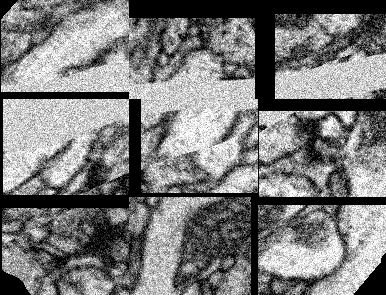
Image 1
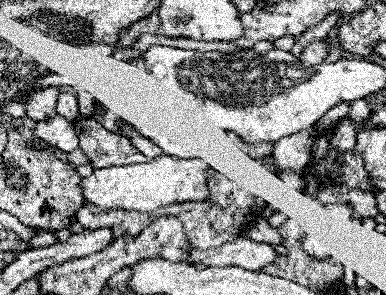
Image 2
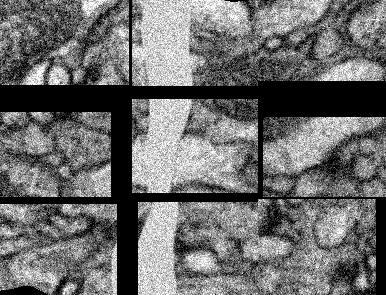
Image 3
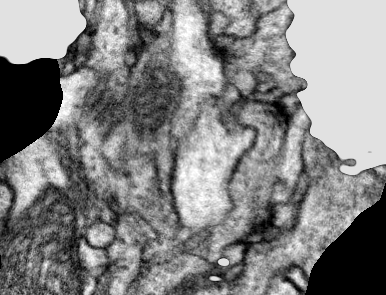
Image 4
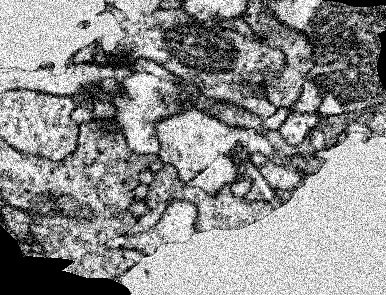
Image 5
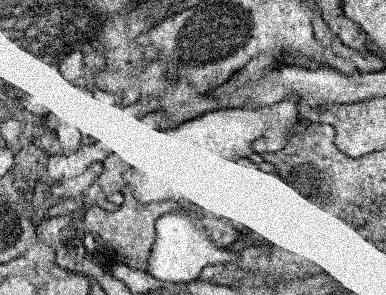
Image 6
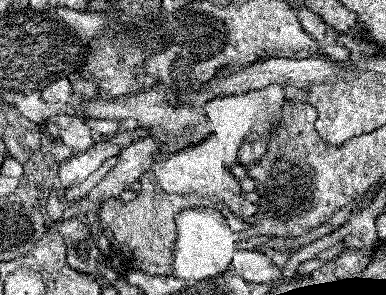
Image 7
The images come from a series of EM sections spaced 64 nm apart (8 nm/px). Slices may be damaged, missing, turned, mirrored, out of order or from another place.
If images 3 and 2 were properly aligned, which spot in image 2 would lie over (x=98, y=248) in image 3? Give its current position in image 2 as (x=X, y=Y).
(x=120, y=265)

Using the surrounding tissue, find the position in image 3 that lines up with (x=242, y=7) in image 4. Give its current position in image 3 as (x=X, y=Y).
(x=385, y=160)

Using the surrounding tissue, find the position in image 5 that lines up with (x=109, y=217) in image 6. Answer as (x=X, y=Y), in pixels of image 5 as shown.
(x=247, y=209)

